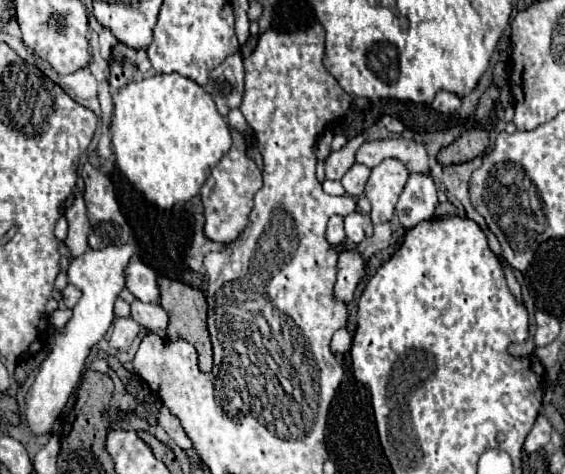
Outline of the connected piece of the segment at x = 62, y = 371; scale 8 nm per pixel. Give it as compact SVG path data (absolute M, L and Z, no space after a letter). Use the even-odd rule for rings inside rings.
M123 245L123 247L105 247L101 251L87 249L83 255L75 257L69 265L69 283L75 285L81 291L79 303L73 307L73 317L67 321L67 325L61 331L55 331L49 337L51 351L47 359L43 361L35 383L31 385L27 397L25 397L25 421L33 433L49 433L55 419L63 411L69 395L75 391L85 359L95 343L101 341L101 337L107 333L107 329L113 323L113 303L119 295L119 291L125 287L123 271L133 257L135 247Z

